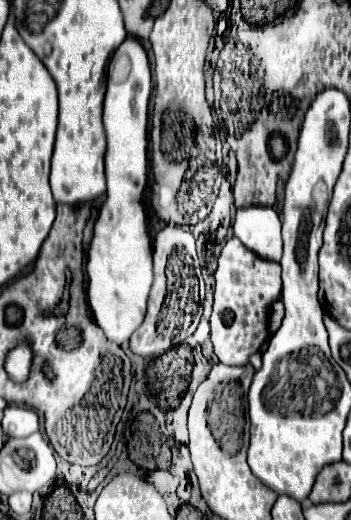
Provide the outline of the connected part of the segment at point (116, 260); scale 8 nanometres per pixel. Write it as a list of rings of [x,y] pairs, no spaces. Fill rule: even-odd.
[[[127,36],[107,70],[107,94],[103,102],[103,126],[107,134],[107,198],[95,222],[95,234],[87,252],[87,300],[95,322],[103,328],[105,336],[117,344],[129,340],[141,326],[153,284],[153,244],[143,204],[149,172],[147,126],[151,90],[153,82],[147,52],[139,40]]]

